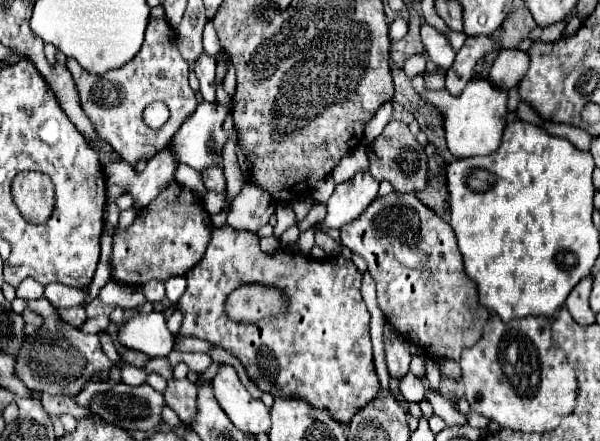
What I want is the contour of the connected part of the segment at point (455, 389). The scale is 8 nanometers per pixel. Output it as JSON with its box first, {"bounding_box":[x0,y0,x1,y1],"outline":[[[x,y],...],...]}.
{"bounding_box":[439,379,463,399],"outline":[[[441,379],[441,387],[439,387],[439,393],[441,395],[445,395],[447,399],[451,397],[451,395],[457,395],[457,397],[461,397],[463,395],[463,387],[461,387],[461,383],[455,383],[455,381],[451,381],[451,379]]]}

